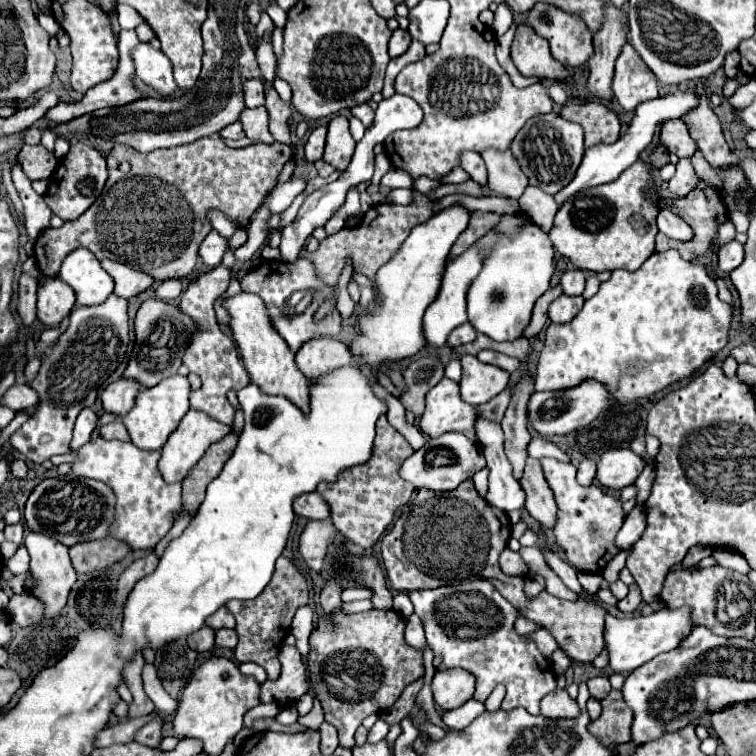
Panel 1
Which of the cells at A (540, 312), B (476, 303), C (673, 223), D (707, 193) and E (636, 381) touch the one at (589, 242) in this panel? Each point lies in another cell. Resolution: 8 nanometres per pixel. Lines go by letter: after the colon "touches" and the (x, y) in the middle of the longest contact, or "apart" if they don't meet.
A: apart
B: touches (552, 243)
C: touches (656, 220)
D: touches (655, 242)
E: touches (637, 268)

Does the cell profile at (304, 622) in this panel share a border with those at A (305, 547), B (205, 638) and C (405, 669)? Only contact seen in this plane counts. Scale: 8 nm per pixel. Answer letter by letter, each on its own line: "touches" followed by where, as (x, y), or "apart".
A: apart
B: apart
C: touches (308, 639)

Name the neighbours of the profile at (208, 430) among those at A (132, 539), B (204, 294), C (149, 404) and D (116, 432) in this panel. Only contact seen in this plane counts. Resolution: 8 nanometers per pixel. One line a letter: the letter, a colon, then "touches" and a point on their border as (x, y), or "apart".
A: touches (162, 473)
B: touches (210, 416)
C: touches (175, 428)
D: apart

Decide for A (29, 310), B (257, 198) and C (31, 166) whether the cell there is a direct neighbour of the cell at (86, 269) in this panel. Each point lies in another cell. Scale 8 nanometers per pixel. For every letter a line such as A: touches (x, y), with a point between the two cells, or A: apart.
A: apart
B: touches (73, 250)
C: apart

